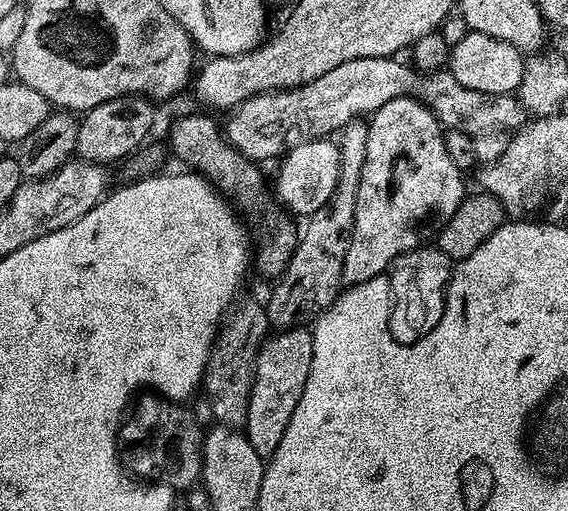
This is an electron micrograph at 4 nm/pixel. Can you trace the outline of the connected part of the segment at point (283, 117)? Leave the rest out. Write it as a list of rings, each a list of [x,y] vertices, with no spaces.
[[[392,56],[353,58],[306,85],[249,97],[227,115],[226,126],[224,122],[222,128],[224,136],[250,161],[277,159],[292,146],[335,135],[358,117],[402,97],[423,101],[445,129],[471,136],[490,130],[512,132],[527,123],[528,114],[515,95],[476,92],[460,84],[449,70],[422,73],[398,60]]]

